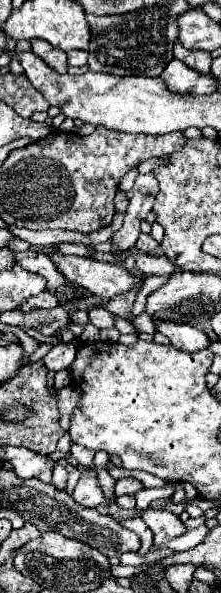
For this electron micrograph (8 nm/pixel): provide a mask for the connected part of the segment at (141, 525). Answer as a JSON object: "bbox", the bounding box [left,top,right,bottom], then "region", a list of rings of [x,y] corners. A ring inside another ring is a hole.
{"bbox":[117,517,153,556],"region":[[[137,517],[126,520],[119,519],[117,522],[120,522],[120,524],[125,528],[135,531],[141,540],[141,548],[137,551],[137,553],[141,556],[147,554],[153,545],[153,533],[143,520],[140,517]]]}

